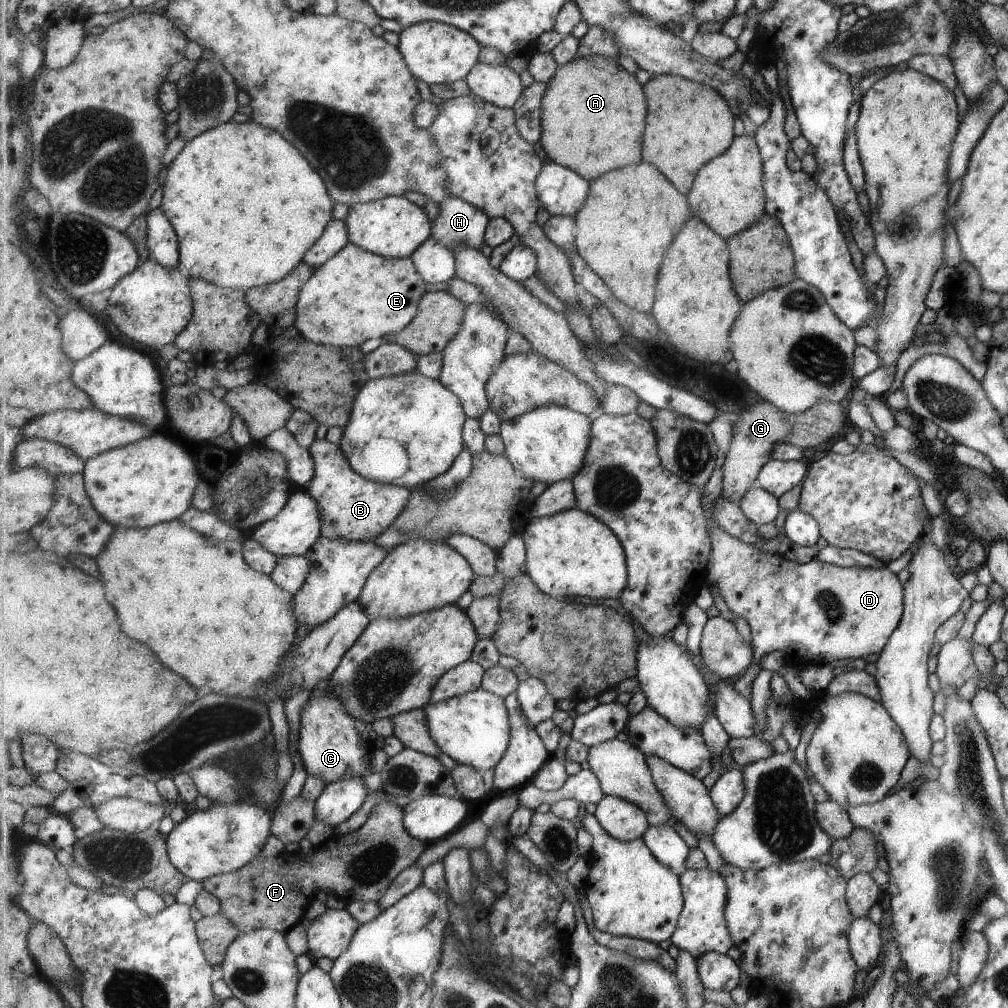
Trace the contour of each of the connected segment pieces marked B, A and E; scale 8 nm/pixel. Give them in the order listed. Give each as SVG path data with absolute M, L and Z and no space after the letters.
M322 439L317 440L309 450L315 460L315 479L311 480L306 490L319 506L322 537L376 541L407 507L413 490L363 477L351 468L341 445Z
M592 55L589 59L577 56L575 61L560 66L556 76L547 83L549 89L542 105L543 135L540 143L549 160L573 169L585 180L597 180L615 168L639 164L649 110L645 90L635 76L635 73L623 69L618 61L602 55Z
M350 243L337 256L316 270L302 289L298 301L296 328L316 344L353 350L369 339L381 339L402 332L420 314L420 303L427 294L427 284L411 257L390 258L374 254Z

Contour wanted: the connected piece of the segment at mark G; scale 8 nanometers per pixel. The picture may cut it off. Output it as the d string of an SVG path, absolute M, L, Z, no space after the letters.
M764 400L755 407L741 412L738 422L732 424L733 436L727 454L724 455L721 450L717 454L715 469L722 469L724 474L723 497L742 500L755 486L759 473L772 459L773 449L778 443L789 442L803 450L815 448L821 442L829 440L843 426L843 420L845 420L845 414L841 403L831 401L817 402L802 413L795 414L785 412Z

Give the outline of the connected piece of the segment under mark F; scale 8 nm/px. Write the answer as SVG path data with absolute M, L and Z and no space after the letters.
M388 794L388 798L375 807L369 820L350 835L329 836L323 844L305 848L299 853L284 851L274 857L258 857L239 871L213 875L204 882L204 888L217 896L224 904L227 918L236 924L241 922L238 924L241 934L263 927L282 933L287 932L289 928L301 923L305 914L304 910L315 899L317 890L332 893L345 904L353 901L379 902L387 894L389 887L399 874L415 864L417 858L425 850L425 844L421 844L421 839L414 837L404 824L404 807L393 804L390 801L391 797L393 796Z

